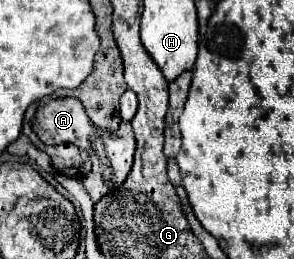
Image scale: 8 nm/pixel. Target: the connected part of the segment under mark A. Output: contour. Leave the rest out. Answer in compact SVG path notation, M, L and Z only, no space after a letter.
M63 97L63 99L49 101L45 107L37 111L33 119L33 131L45 145L57 145L61 141L67 141L89 153L93 169L83 177L83 185L95 203L103 199L105 193L111 193L113 189L123 185L123 181L129 177L133 165L133 153L135 153L135 137L133 137L131 123L123 121L117 131L99 129L91 123L79 99Z

